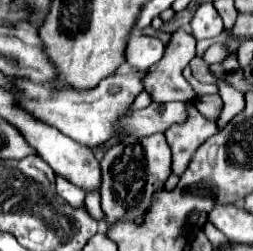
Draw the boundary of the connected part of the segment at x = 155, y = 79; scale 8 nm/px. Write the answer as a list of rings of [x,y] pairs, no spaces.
[[[184,29],[174,31],[164,49],[162,59],[148,69],[146,77],[142,77],[144,91],[152,97],[152,101],[168,103],[188,101],[190,97],[196,97],[196,93],[182,75],[182,69],[190,63],[194,55],[196,39]]]

